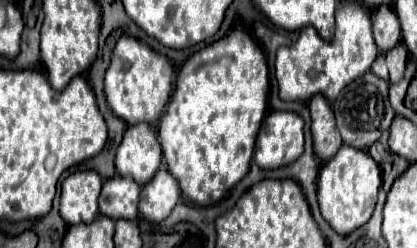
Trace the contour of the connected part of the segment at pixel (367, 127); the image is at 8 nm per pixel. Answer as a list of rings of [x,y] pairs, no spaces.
[[[367,71],[363,77],[359,77],[355,83],[351,83],[347,89],[341,91],[341,95],[333,103],[333,111],[335,111],[335,119],[337,119],[337,127],[341,131],[343,143],[359,149],[367,149],[381,137],[383,131],[389,129],[395,117],[389,105],[389,81],[383,81],[375,73]]]

